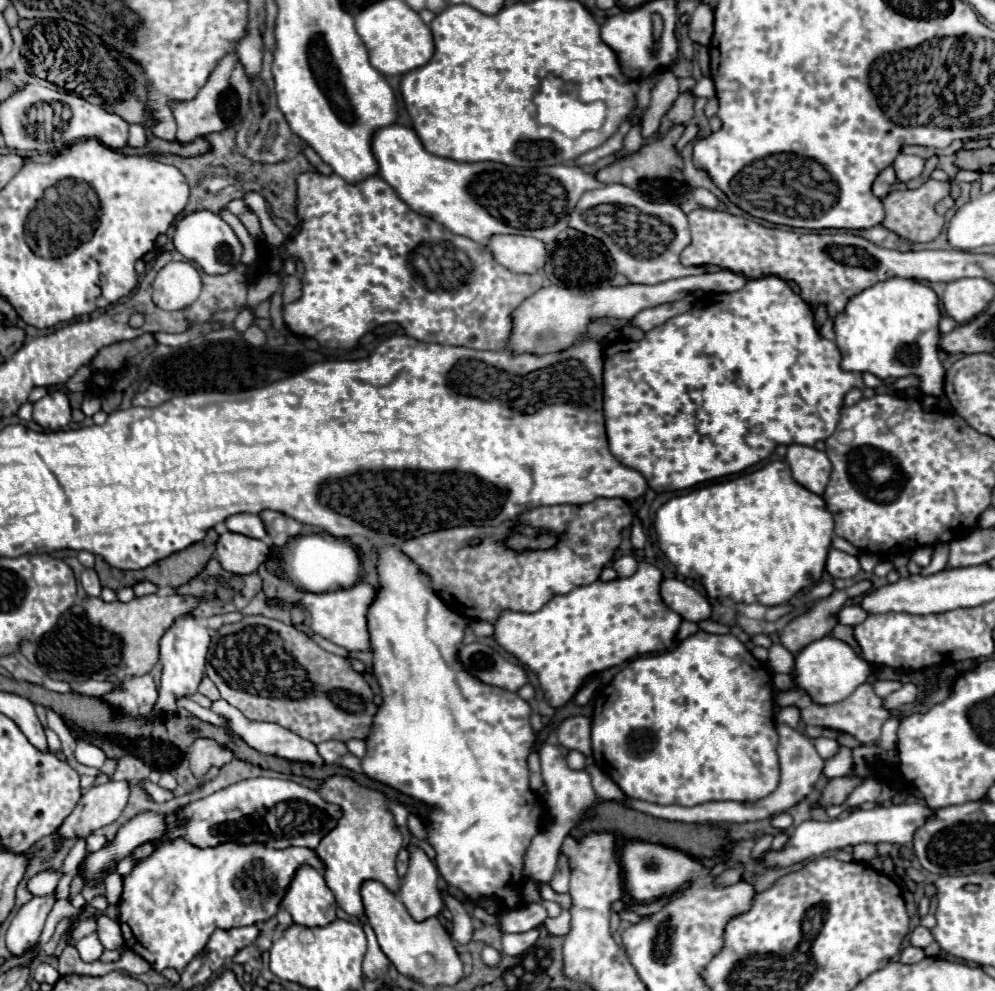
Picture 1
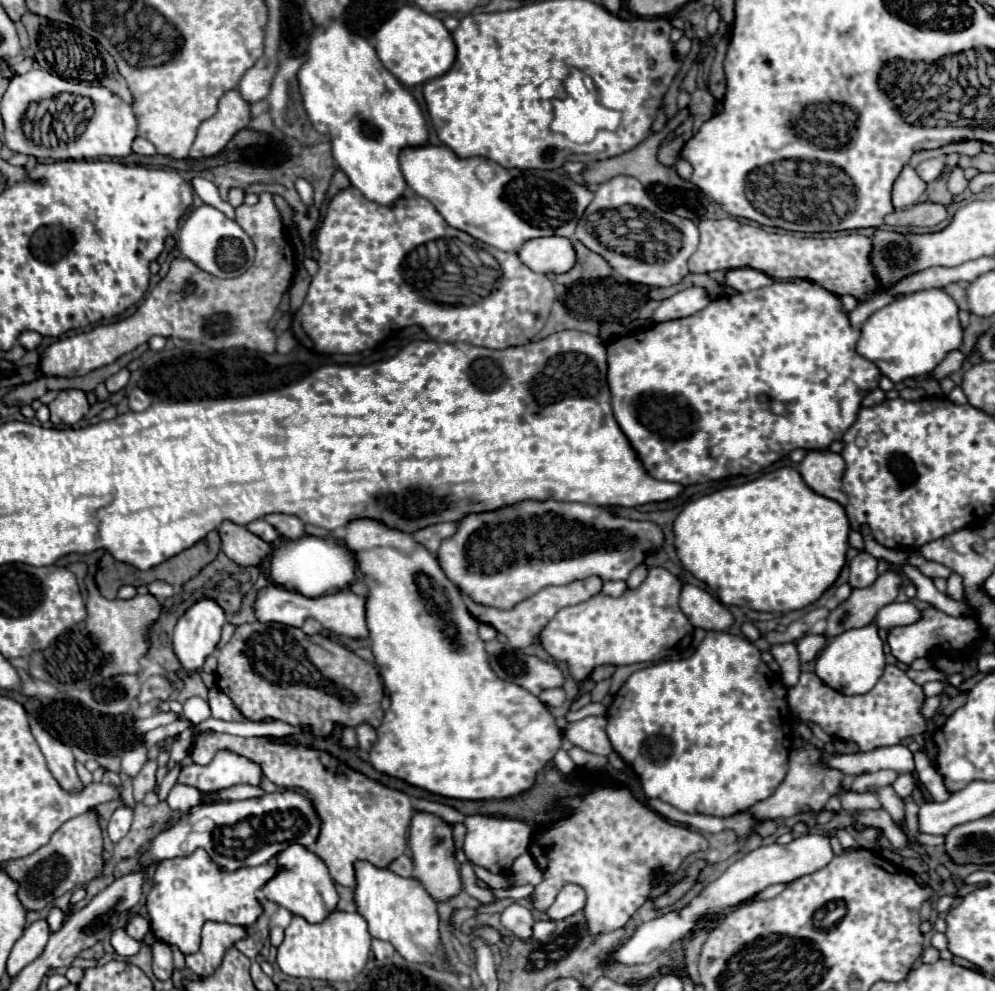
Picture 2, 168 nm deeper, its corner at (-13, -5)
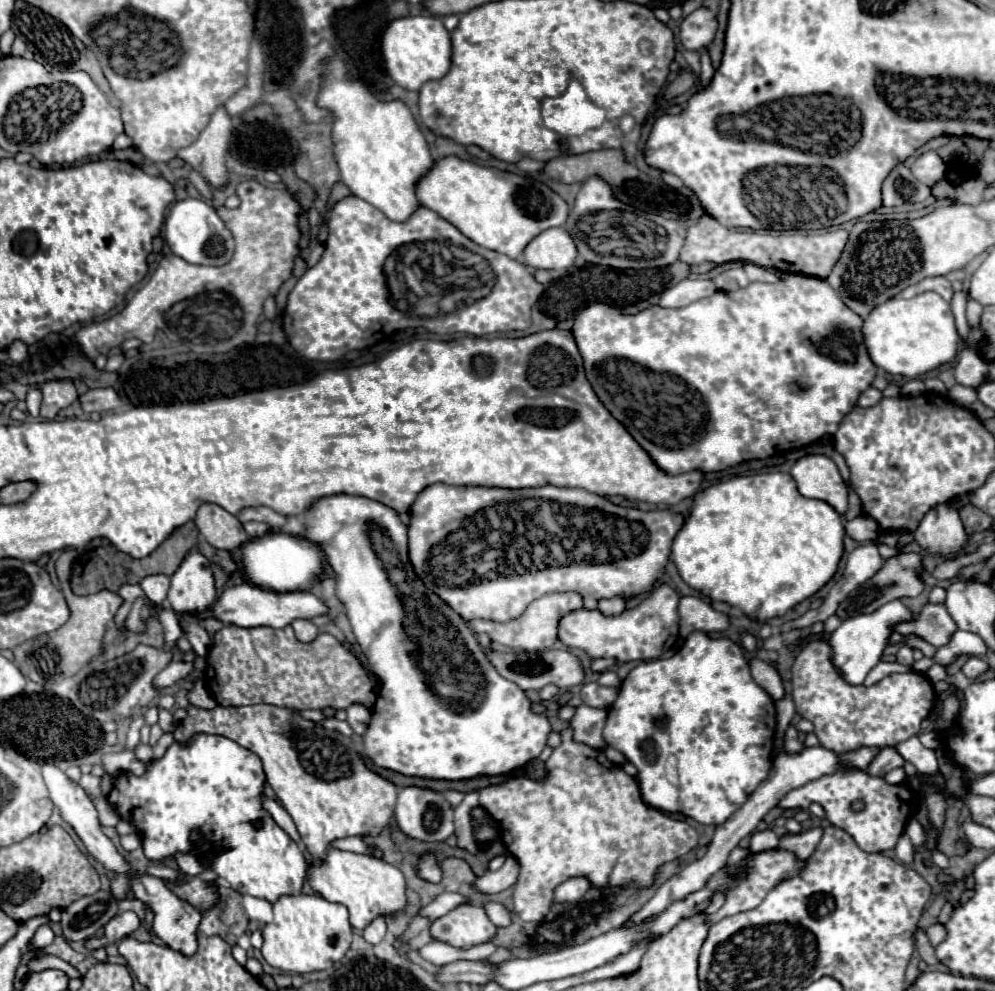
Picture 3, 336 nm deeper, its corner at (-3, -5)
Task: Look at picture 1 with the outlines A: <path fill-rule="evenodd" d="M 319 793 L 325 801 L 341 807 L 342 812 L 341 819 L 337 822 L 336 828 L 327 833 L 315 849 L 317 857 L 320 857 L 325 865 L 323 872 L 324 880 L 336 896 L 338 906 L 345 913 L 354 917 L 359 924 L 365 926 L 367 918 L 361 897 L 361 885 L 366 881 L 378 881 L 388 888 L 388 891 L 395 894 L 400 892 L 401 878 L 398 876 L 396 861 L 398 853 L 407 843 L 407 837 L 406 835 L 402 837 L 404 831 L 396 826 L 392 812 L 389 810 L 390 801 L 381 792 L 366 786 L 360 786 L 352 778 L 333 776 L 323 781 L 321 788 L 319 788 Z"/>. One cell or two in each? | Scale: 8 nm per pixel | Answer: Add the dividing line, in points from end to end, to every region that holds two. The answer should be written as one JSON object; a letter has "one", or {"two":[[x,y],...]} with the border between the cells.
{"A":"one"}

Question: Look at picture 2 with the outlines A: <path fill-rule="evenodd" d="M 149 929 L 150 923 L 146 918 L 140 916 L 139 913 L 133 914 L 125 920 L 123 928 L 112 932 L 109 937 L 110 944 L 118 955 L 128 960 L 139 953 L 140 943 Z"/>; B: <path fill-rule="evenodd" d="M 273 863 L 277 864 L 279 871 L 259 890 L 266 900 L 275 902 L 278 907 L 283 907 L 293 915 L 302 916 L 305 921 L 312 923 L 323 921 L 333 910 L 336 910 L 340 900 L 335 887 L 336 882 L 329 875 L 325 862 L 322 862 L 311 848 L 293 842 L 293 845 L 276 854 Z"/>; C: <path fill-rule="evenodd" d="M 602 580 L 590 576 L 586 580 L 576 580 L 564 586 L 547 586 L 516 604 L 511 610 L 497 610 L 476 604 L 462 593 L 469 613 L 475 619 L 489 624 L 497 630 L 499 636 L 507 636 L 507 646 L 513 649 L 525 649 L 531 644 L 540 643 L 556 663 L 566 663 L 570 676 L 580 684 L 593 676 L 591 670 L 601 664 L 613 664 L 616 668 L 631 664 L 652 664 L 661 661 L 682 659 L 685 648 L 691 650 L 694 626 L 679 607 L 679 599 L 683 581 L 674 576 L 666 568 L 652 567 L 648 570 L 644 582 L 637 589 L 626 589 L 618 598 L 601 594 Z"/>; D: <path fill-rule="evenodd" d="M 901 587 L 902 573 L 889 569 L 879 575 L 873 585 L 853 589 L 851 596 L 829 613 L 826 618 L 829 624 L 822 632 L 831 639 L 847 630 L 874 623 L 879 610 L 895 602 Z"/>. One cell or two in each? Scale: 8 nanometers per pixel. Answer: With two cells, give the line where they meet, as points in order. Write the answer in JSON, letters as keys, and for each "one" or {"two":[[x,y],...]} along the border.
{"A":{"two":[[124,928],[126,933],[139,943]]},"B":"one","C":{"two":[[600,593],[596,593],[579,603],[563,607],[542,628],[539,635],[540,642]]},"D":"one"}

